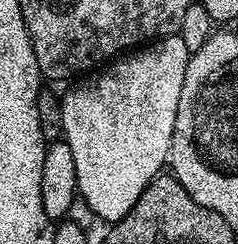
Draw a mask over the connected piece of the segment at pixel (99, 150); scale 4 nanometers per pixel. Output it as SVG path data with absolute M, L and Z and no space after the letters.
M173 36L170 38L161 38L127 56L120 56L111 64L81 77L75 84L69 88L60 98L60 123L64 129L63 141L70 144L70 152L74 155L74 168L78 172L78 198L81 203L85 202L105 224L111 224L122 220L138 204L138 196L150 185L156 177L165 169L172 153L172 137L174 136L174 122L178 120L178 100L182 96L182 80L186 80L186 68L190 57L190 46L183 42L183 37Z

